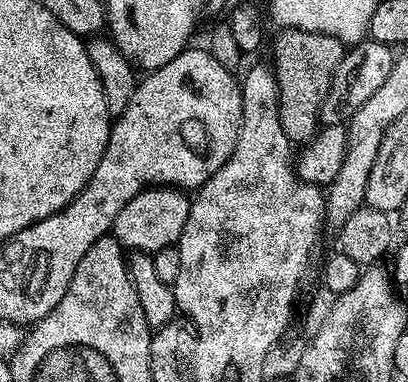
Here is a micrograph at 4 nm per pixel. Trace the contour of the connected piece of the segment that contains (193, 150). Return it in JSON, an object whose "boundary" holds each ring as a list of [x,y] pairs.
{"boundary":[[[187,47],[172,63],[149,70],[146,77],[137,82],[134,94],[122,113],[110,127],[108,147],[92,171],[92,179],[60,211],[40,219],[30,226],[34,231],[70,231],[72,263],[84,259],[84,251],[96,243],[96,239],[107,236],[113,230],[116,215],[138,193],[155,187],[173,187],[183,191],[197,191],[221,165],[232,155],[238,138],[242,118],[242,86],[239,78],[226,69],[205,48]]]}

